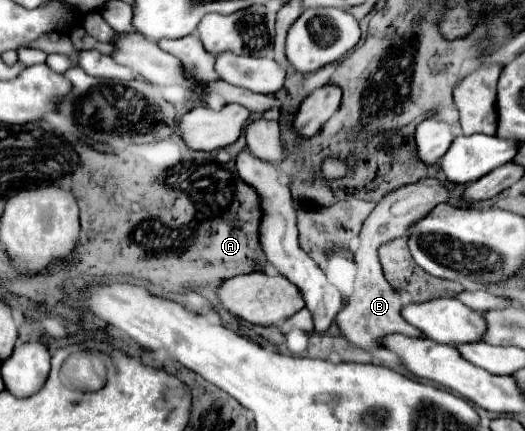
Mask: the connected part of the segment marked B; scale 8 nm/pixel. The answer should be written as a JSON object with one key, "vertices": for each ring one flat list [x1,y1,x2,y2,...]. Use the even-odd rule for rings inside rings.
{"vertices":[[421,179,413,185,405,185,393,193,385,195,377,203,373,213,367,217,367,221,363,223,363,229,359,235,359,247,353,251,353,261,357,267,355,287,353,287,349,301,345,303,345,307,335,317,335,323,339,325,341,333,357,347,383,349,381,339,387,335,393,335,393,333,401,333,401,335,409,335,409,337,425,337,417,327,409,325,401,317,401,309,403,309,401,293,397,293,385,281,379,259,377,259,377,247,383,245,385,241,401,237,403,231,407,231,415,221,419,221,419,217,425,217,435,205,439,205,447,199,449,199,449,191,437,179]]}

